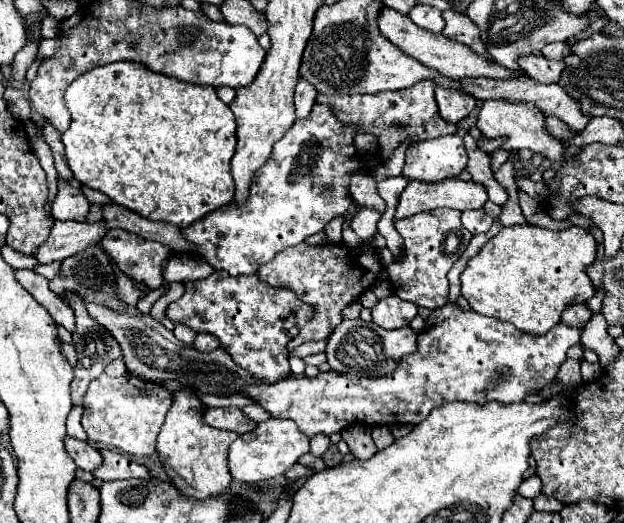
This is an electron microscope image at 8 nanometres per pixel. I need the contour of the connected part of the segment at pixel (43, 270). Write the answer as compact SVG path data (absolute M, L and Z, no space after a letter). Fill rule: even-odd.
M54 261L54 263L50 263L50 265L38 265L34 271L52 281L52 279L58 277L58 273L60 273L60 263L62 263L62 261Z

